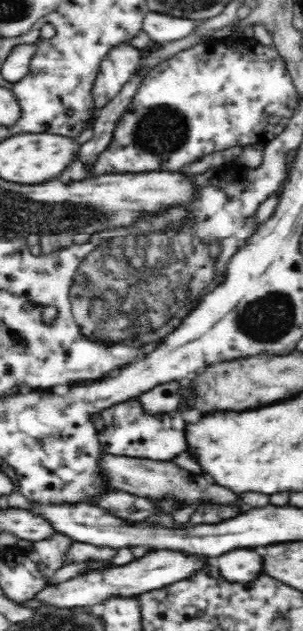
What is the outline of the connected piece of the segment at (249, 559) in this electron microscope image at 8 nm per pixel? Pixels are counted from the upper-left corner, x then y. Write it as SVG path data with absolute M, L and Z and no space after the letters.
M245 548L220 554L213 563L229 582L247 582L261 574L259 556Z

